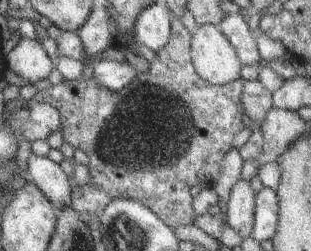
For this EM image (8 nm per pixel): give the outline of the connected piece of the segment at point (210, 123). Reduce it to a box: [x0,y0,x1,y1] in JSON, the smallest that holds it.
[31,17,252,235]

